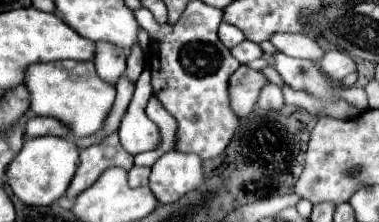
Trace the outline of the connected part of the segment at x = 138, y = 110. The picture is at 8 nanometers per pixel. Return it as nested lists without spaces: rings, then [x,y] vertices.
[[[144,70],[136,82],[136,92],[134,98],[120,122],[120,142],[124,150],[132,156],[140,152],[148,152],[158,146],[160,142],[160,130],[156,128],[154,122],[148,120],[144,108],[148,98],[152,96],[152,86],[150,86],[150,72]]]

